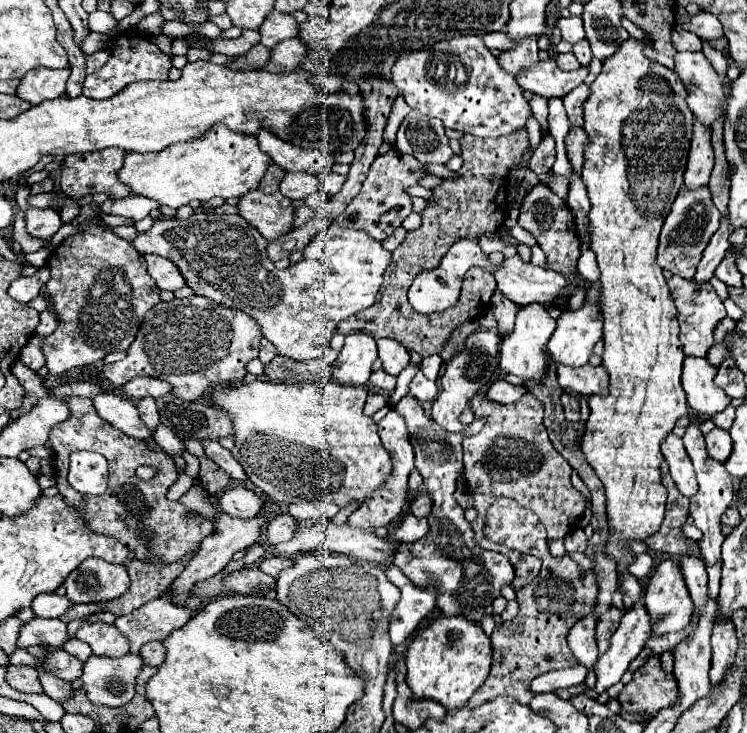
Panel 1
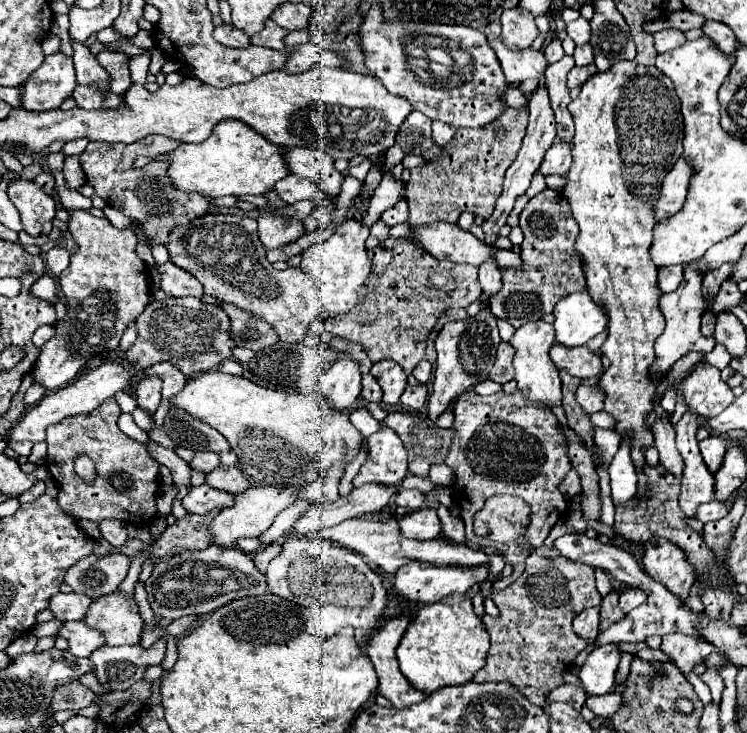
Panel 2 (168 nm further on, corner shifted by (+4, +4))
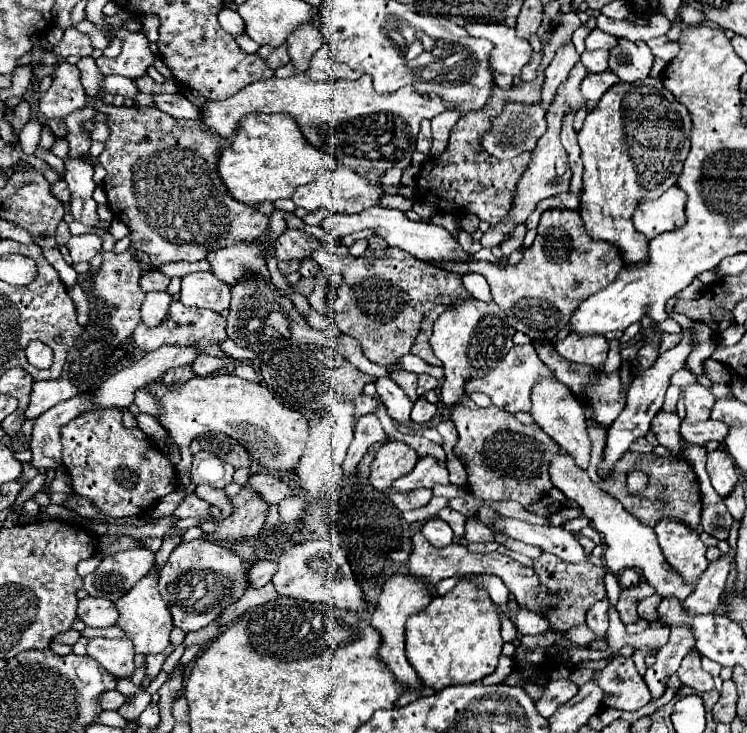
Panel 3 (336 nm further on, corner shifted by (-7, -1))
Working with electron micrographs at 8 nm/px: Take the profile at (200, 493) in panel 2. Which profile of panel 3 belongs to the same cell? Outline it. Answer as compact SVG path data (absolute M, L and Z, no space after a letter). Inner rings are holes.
M189 494L173 514L175 514L177 518L187 518L187 516L209 518L209 516L211 516L211 514L209 514L209 508L211 508L211 506L207 506L207 502L203 502L203 500L197 498L195 494Z

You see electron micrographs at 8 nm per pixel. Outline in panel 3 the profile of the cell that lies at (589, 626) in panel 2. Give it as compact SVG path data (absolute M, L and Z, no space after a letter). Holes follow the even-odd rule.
M603 600L603 602L597 602L589 612L587 612L587 626L595 632L595 634L607 634L607 628L609 628L609 618L607 618L607 608L609 608L609 602Z

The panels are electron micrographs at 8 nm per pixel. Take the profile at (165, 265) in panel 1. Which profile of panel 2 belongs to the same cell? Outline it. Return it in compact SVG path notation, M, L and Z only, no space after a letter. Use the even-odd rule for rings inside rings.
M164 263L158 267L162 281L160 281L160 289L170 293L172 297L202 297L204 295L204 287L200 285L200 281L190 275L188 271L176 267L174 263Z

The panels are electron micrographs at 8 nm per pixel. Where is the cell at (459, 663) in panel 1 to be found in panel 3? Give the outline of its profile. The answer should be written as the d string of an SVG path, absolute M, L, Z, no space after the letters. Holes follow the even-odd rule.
M461 582L445 596L431 600L423 614L407 620L407 660L419 674L423 686L443 690L453 684L481 682L493 674L501 656L503 638L495 604L483 590L475 590L471 582Z

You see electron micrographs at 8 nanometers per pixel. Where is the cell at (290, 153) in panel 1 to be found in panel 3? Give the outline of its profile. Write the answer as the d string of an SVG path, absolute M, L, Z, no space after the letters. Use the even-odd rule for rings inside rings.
M343 166L343 176L339 174L339 170L329 172L329 184L333 200L337 204L337 212L347 214L355 214L377 204L379 196L383 194L379 182L369 182L347 166Z

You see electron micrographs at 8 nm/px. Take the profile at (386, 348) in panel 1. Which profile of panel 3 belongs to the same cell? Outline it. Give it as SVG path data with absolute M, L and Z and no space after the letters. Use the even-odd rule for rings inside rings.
M381 376L375 382L377 386L377 394L383 400L383 404L387 406L387 414L399 422L399 424L407 424L409 422L409 414L411 414L411 398L405 394L405 390L393 382L389 376Z

